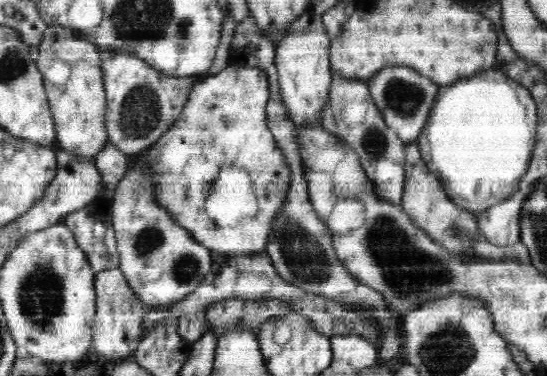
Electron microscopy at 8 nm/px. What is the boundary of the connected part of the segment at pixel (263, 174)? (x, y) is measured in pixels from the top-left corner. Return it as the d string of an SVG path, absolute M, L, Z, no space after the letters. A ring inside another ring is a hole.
M228 65L218 73L206 76L203 82L193 86L189 101L182 109L180 118L140 158L140 160L148 158L150 166L153 168L151 183L153 183L155 201L161 207L165 207L165 211L176 220L176 224L185 228L196 242L204 244L212 251L231 255L265 251L273 231L271 226L275 222L275 216L281 212L281 208L287 200L292 171L287 165L286 156L277 147L276 139L267 125L266 109L269 100L267 73L255 67ZM221 168L243 168L243 170L247 170L249 177L253 178L253 192L257 194L259 210L257 210L257 214L253 215L253 218L239 220L237 226L219 226L205 210L207 198L213 194Z

